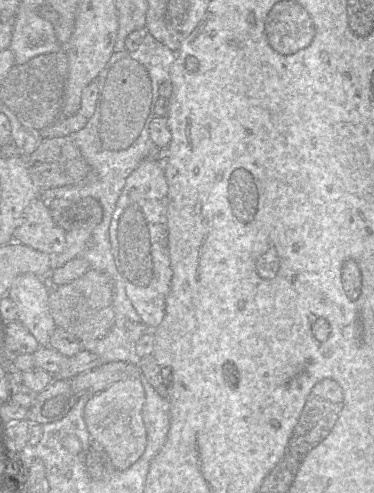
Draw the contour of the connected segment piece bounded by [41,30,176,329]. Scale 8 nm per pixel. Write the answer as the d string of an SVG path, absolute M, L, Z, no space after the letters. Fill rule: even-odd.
M147 30L137 50L114 52L93 81L99 88L95 112L85 126L73 134L77 147L89 165L87 176L75 185L41 191L41 198L46 202L53 198L71 200L92 197L101 204L101 222L92 229L67 231L63 251L50 256L52 269L71 259L83 258L91 268L110 277L113 283L114 325L119 329L126 321L143 321L128 298L123 279L116 268L109 239L109 225L127 177L144 158L152 155L152 148L156 148L150 141L149 124L156 117L154 109L160 96L159 86L170 80L170 67L175 59L176 52L156 40ZM88 240L93 240L93 247L86 246Z

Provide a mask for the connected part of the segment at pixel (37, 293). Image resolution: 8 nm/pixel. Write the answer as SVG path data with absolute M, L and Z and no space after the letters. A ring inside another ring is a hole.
M32 273L19 275L6 294L16 305L18 321L40 346L49 346L56 328L49 310L50 287L46 279Z

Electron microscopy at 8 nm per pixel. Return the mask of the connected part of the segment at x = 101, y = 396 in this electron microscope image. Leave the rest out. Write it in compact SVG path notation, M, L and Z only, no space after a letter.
M139 378L113 383L91 396L84 407L84 421L92 442L107 456L112 468L122 471L134 464L144 453L147 439L142 418L145 392Z

